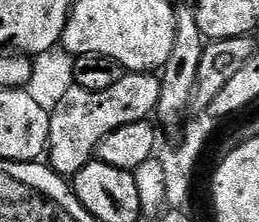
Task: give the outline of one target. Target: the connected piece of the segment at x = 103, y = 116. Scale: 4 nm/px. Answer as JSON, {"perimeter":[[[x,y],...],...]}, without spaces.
{"perimeter":[[[124,72],[121,83],[109,87],[109,91],[71,88],[50,112],[46,156],[51,168],[64,179],[74,178],[75,174],[81,172],[96,156],[105,135],[121,127],[129,127],[129,123],[148,120],[158,110],[160,99],[161,83],[154,72]]]}

